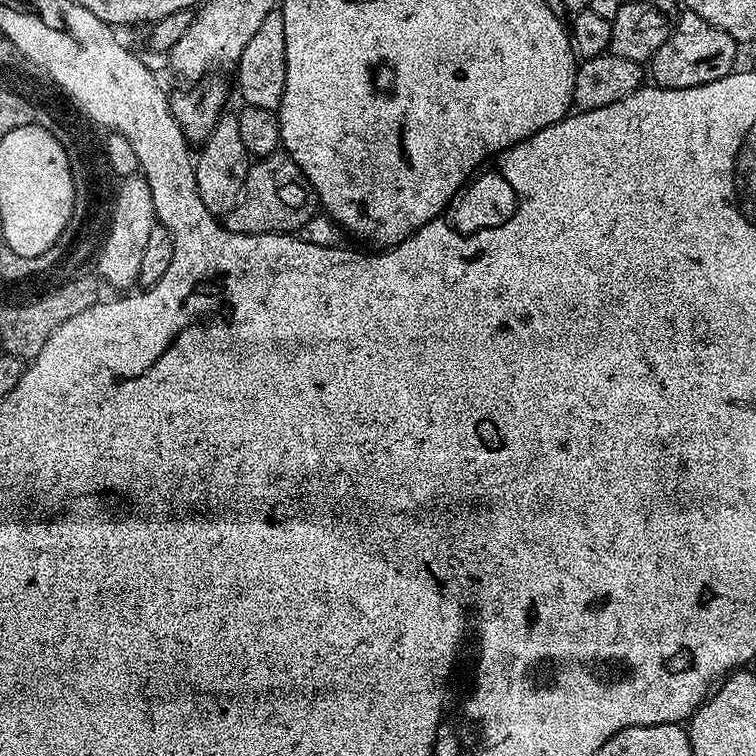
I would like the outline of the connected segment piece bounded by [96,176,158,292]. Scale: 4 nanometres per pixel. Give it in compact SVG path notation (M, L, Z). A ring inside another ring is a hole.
M141 176L125 177L119 189L116 215L105 233L96 260L100 277L107 285L109 283L122 292L136 284L139 267L142 266L143 251L146 250L150 233L157 222L149 183Z

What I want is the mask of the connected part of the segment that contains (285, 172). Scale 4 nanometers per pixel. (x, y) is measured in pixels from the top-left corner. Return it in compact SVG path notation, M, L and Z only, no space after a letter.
M277 150L249 165L244 196L225 215L224 225L232 233L292 234L299 231L312 216L317 215L318 205L316 191L310 186L304 172L292 156L283 150Z

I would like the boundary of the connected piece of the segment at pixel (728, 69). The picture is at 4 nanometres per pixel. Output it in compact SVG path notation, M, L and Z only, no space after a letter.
M690 11L683 13L681 20L675 21L672 33L662 42L662 46L650 61L650 76L662 88L693 88L706 86L710 82L718 82L718 78L726 78L737 67L736 48L738 42L726 34L726 30L718 30L710 26L698 14Z

